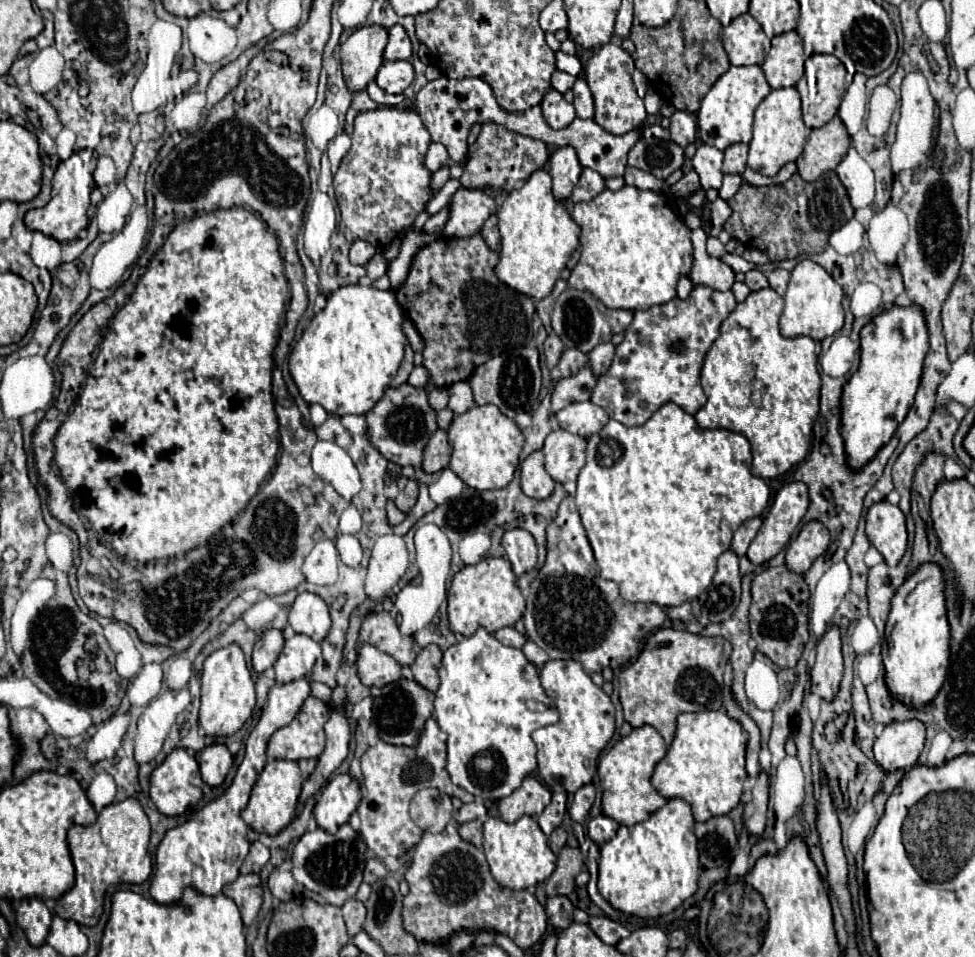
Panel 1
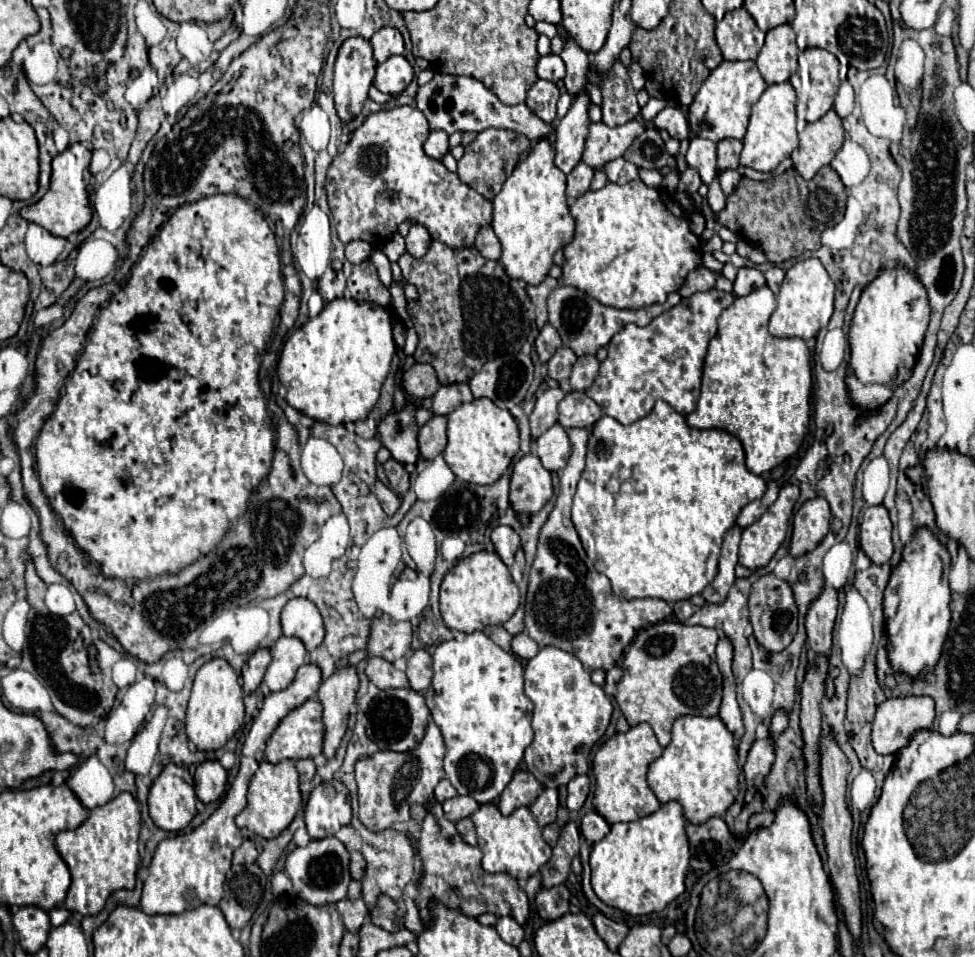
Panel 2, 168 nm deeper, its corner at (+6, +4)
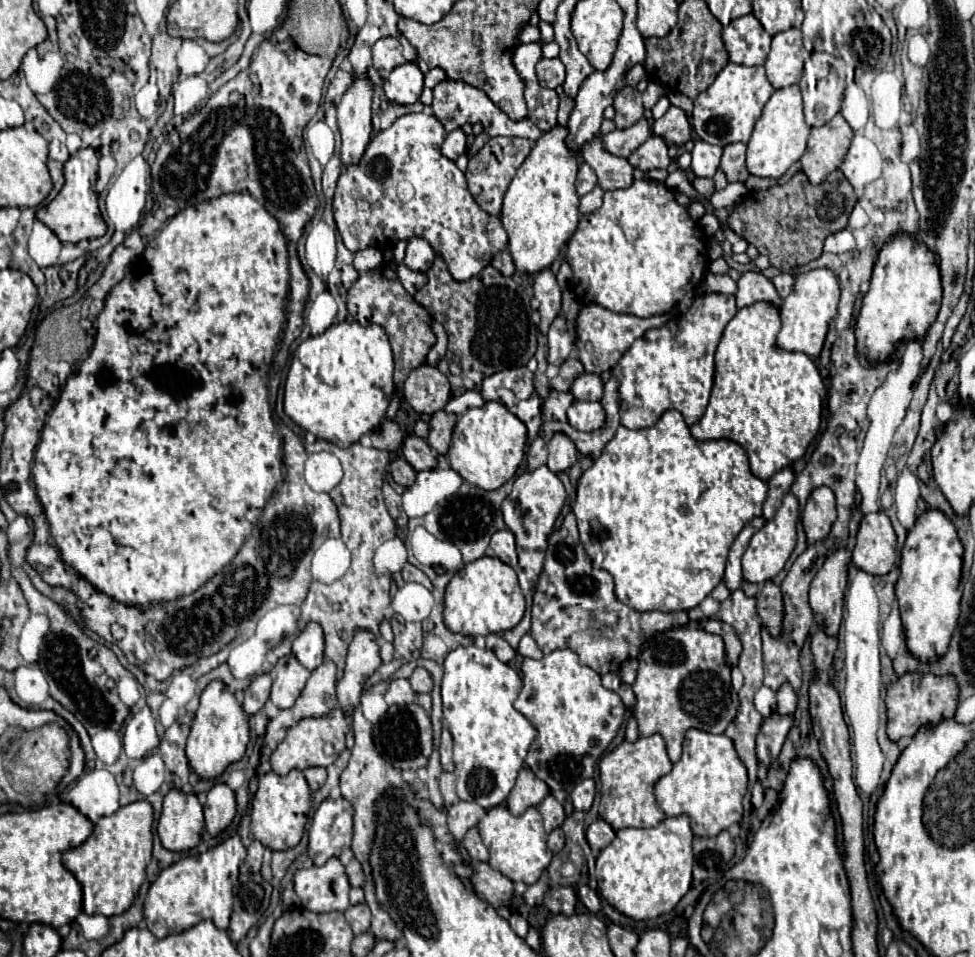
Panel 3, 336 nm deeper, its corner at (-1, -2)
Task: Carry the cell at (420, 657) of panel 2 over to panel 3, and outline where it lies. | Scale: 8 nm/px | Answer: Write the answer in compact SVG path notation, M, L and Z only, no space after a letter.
M416 668L410 676L410 684L414 692L432 692L432 676L426 668Z

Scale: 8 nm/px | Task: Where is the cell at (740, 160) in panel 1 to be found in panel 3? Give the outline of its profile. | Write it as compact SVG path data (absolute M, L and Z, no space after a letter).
M742 142L724 146L720 168L726 172L728 184L746 182L746 178L750 176L746 170L746 164L744 164L744 154L746 154L746 144L742 144Z

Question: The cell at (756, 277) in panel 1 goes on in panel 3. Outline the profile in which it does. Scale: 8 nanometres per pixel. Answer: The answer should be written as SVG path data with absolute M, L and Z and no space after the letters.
M744 272L738 280L738 292L736 292L736 306L744 308L754 302L768 302L776 308L782 306L782 298L778 296L774 284L762 274L762 272Z

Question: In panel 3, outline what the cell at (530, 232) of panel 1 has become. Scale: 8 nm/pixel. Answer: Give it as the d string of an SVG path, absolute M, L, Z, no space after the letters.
M556 124L544 132L528 158L518 168L516 178L512 180L502 208L502 226L508 232L508 252L514 258L516 270L526 274L538 274L558 258L560 248L574 234L580 212L578 212L578 194L576 194L576 172L578 172L578 154L566 146L568 128Z

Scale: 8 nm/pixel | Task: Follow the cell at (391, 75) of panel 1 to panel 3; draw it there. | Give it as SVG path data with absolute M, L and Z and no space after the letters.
M412 62L396 66L384 80L384 90L392 104L414 104L424 86L424 74Z

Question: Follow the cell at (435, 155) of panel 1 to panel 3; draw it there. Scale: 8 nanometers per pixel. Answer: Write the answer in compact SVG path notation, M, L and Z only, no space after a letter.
M462 128L450 132L450 134L446 136L444 144L442 144L442 154L444 154L446 158L450 158L450 160L456 160L460 154L466 152L466 140L468 140L468 138L466 138L466 134L464 134Z

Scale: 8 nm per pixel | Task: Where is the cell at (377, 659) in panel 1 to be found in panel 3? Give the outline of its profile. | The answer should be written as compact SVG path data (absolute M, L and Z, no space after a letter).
M396 678L390 682L388 692L384 694L388 704L396 704L396 706L406 706L406 704L418 704L422 706L426 712L430 712L432 700L430 694L418 694L412 690L410 682L406 678Z

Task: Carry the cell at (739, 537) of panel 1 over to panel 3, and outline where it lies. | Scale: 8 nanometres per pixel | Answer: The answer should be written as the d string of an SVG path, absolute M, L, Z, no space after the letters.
M790 466L784 468L784 470L780 470L778 474L774 474L768 480L768 498L764 502L764 514L762 514L766 520L774 518L774 514L776 514L782 498L790 492L792 482L794 482L794 472L792 472Z

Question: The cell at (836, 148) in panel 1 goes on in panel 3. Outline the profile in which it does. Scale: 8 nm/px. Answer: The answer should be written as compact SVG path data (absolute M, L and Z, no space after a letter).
M836 114L820 128L812 128L808 148L800 158L802 172L812 184L820 184L832 170L842 164L852 136L854 132L842 114Z

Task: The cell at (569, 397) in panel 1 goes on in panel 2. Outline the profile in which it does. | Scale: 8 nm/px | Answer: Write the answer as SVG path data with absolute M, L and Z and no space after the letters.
M557 386L557 388L545 390L537 398L535 408L533 408L531 416L529 416L529 420L531 420L531 436L533 438L541 436L547 428L551 428L557 422L557 404L563 400L565 394L567 392L561 386Z

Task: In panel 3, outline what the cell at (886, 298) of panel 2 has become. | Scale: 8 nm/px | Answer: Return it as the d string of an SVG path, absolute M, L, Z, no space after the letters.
M894 234L894 238L890 238L878 252L870 290L862 300L862 310L856 320L858 354L868 356L870 362L882 362L892 356L900 340L922 338L936 320L940 300L942 282L934 252L928 246L922 246L916 238L910 238L910 234Z

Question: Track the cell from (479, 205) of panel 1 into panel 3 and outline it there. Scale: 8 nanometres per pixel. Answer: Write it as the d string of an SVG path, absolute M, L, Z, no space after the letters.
M406 114L398 118L388 130L382 130L376 134L376 138L372 138L360 164L348 166L346 172L340 174L334 194L334 220L342 242L350 252L358 252L376 244L378 250L386 250L398 240L410 240L414 236L424 238L432 250L444 258L452 278L464 282L482 268L490 266L498 252L506 250L508 234L502 228L500 218L490 216L476 204L468 192L464 172L452 160L442 156L440 146L444 138L446 130L432 114Z

